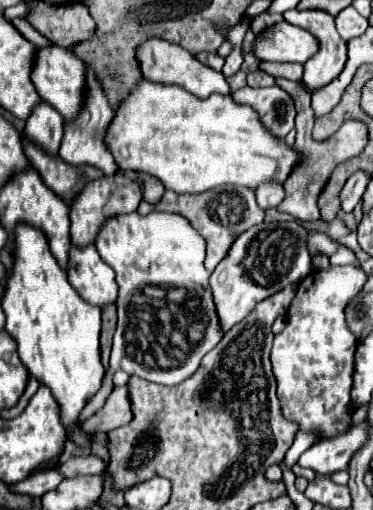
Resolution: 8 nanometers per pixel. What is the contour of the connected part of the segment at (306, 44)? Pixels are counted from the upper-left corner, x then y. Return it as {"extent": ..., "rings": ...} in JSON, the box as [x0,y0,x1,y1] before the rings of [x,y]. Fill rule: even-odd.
{"extent":[253,21,319,63],"rings":[[[281,21],[255,39],[253,51],[261,61],[305,63],[319,51],[319,41],[309,31]]]}

